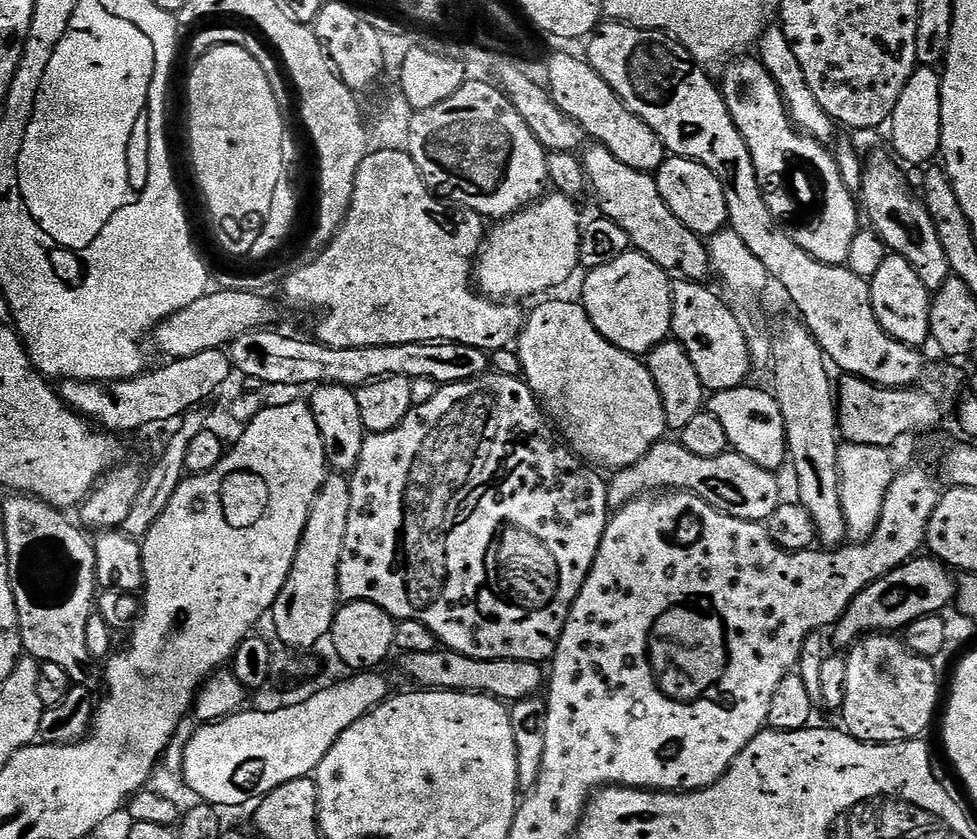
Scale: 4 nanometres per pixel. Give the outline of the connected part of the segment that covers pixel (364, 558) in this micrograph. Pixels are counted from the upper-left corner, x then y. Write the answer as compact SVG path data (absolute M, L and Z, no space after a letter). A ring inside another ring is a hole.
M492 370L476 380L437 387L434 398L413 406L394 430L365 435L358 466L350 474L350 522L346 522L346 542L342 542L338 586L345 601L370 602L389 612L397 622L422 622L449 652L483 660L514 658L548 662L556 653L574 598L578 598L594 566L598 546L602 546L610 519L609 481L603 480L595 467L581 460L557 435L536 395L516 376L503 376Z

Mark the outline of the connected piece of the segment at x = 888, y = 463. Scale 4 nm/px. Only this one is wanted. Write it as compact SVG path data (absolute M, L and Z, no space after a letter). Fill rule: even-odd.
M847 442L840 445L840 497L848 527L847 539L851 543L865 544L874 534L882 518L886 494L890 490L892 479L898 475L898 468L892 465L892 454L889 449L878 446L862 446Z

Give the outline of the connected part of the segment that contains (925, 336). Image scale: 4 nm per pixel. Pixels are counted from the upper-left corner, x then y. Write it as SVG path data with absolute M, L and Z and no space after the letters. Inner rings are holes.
M889 254L886 262L882 262L882 267L878 269L878 274L872 276L870 287L876 321L886 334L910 348L919 349L920 344L929 343L932 296L928 288L922 286L922 278L918 278L915 266L906 262L906 258Z

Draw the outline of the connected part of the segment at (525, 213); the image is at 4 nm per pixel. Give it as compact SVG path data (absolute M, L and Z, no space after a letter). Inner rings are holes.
M548 194L529 204L520 212L515 212L507 220L499 221L496 228L487 233L480 245L478 259L474 265L474 280L483 295L497 302L524 302L527 296L560 288L580 268L580 233L582 219L576 209L577 201L571 196Z

